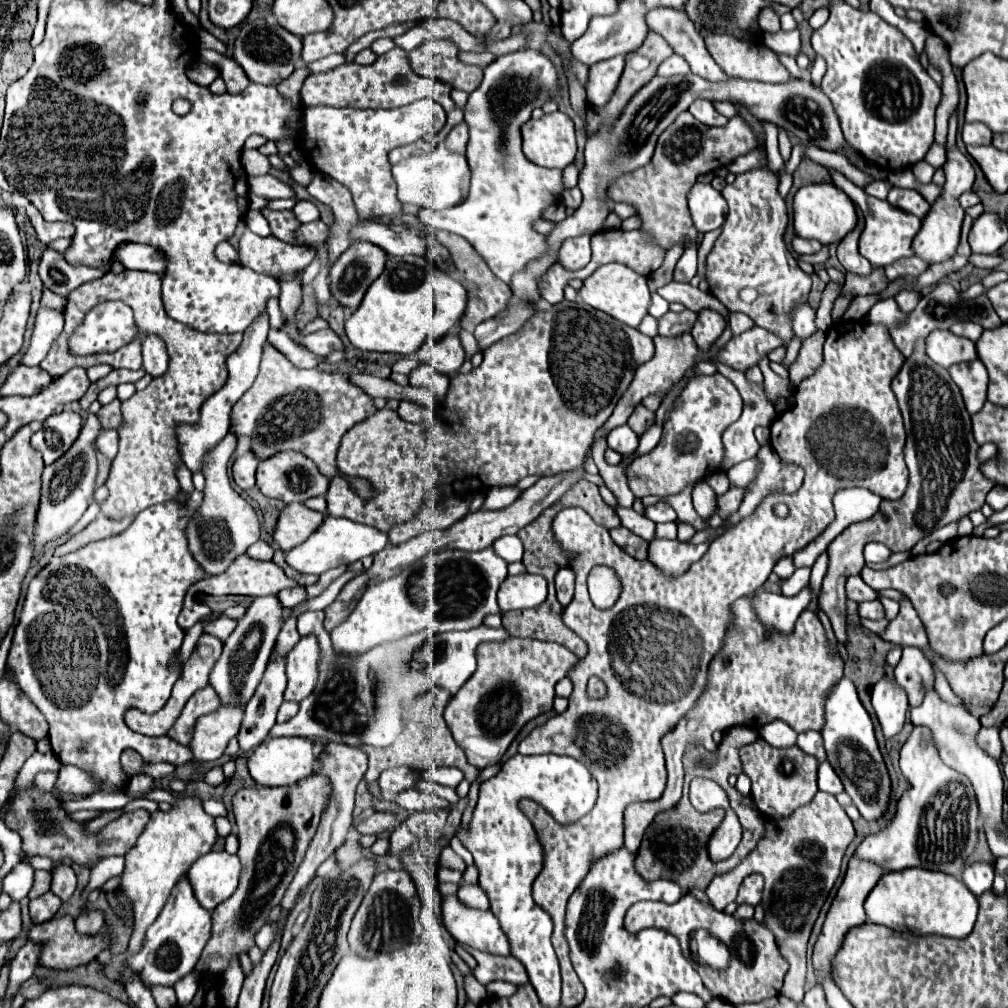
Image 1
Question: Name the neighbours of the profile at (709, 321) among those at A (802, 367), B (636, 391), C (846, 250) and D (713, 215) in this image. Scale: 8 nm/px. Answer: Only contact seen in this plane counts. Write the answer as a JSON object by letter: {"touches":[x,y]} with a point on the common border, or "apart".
{"A":"apart","B":{"touches":[695,341]},"C":"apart","D":"apart"}

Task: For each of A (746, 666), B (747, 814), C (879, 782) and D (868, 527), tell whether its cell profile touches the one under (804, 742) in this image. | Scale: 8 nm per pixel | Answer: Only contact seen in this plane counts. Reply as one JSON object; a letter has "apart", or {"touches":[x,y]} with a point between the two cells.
{"A":{"touches":[808,730]},"B":"apart","C":{"touches":[823,745]},"D":"apart"}

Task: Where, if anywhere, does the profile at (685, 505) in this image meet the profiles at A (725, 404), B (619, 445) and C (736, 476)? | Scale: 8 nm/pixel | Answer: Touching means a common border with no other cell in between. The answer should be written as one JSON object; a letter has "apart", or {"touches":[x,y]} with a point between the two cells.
{"A":{"touches":[679,492]},"B":"apart","C":"apart"}

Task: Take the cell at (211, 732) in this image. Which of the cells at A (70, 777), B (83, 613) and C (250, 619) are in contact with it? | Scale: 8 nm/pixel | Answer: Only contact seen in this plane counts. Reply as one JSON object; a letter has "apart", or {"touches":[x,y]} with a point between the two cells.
{"A":"apart","B":{"touches":[191,752]},"C":{"touches":[233,706]}}

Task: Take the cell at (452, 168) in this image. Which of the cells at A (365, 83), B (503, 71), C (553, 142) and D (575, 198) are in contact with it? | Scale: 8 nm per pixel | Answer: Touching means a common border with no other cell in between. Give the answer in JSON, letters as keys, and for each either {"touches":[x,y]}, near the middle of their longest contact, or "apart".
{"A":{"touches":[415,155]},"B":{"touches":[468,189]},"C":"apart","D":"apart"}

